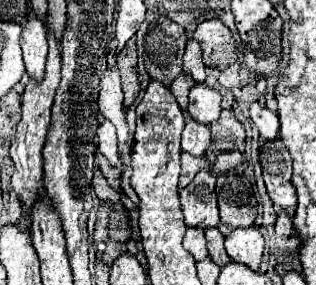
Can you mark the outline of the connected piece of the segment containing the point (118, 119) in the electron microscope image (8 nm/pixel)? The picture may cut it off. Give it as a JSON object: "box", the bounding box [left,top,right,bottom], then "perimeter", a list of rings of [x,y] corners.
{"box":[99,59,127,147],"perimeter":[[[111,59],[107,63],[105,73],[99,77],[99,113],[109,119],[117,127],[119,145],[123,147],[127,141],[127,121],[125,121],[125,109],[123,109],[123,91],[121,91],[121,79],[115,61]]]}

